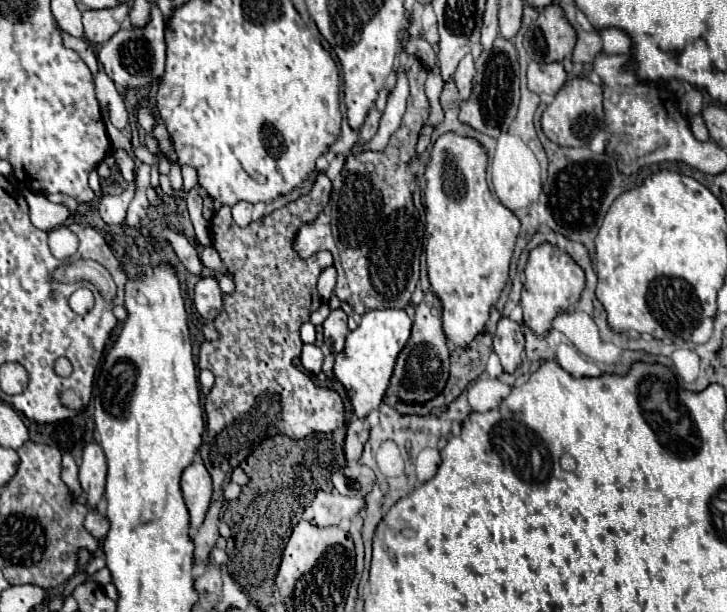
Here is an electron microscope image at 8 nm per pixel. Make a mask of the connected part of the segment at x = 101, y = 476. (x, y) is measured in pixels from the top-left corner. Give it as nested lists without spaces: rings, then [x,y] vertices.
[[[97,441],[85,445],[83,461],[79,465],[79,483],[87,495],[89,507],[97,507],[107,479],[107,461],[101,445]]]

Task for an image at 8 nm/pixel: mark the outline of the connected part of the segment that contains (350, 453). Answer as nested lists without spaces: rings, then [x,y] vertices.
[[[351,417],[347,425],[347,439],[345,439],[345,455],[347,461],[357,461],[363,453],[363,445],[369,439],[369,423],[367,419]]]

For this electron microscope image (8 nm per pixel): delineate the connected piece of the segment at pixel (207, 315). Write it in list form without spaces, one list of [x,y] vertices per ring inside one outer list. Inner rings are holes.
[[[211,277],[199,279],[199,283],[195,285],[193,303],[195,303],[195,309],[205,323],[215,321],[217,315],[221,313],[221,307],[223,307],[223,293],[221,293],[217,281]]]

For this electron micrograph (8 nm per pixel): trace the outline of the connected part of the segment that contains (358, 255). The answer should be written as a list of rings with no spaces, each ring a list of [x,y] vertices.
[[[409,67],[409,87],[411,95],[407,99],[407,111],[403,115],[403,123],[399,129],[391,135],[389,145],[381,153],[359,153],[347,157],[347,163],[343,171],[335,177],[333,181],[333,191],[327,207],[317,215],[313,223],[303,223],[293,239],[293,249],[299,257],[307,259],[315,255],[317,251],[331,251],[335,259],[335,269],[337,269],[337,283],[335,283],[335,295],[339,301],[345,301],[353,307],[355,313],[363,315],[369,309],[405,309],[415,285],[419,283],[419,255],[421,255],[421,239],[423,239],[423,225],[419,221],[419,211],[413,205],[411,189],[409,185],[413,183],[413,173],[409,169],[409,161],[415,157],[415,143],[417,143],[417,133],[425,125],[429,117],[429,103],[423,91],[425,79],[427,79],[427,69],[425,67]]]

